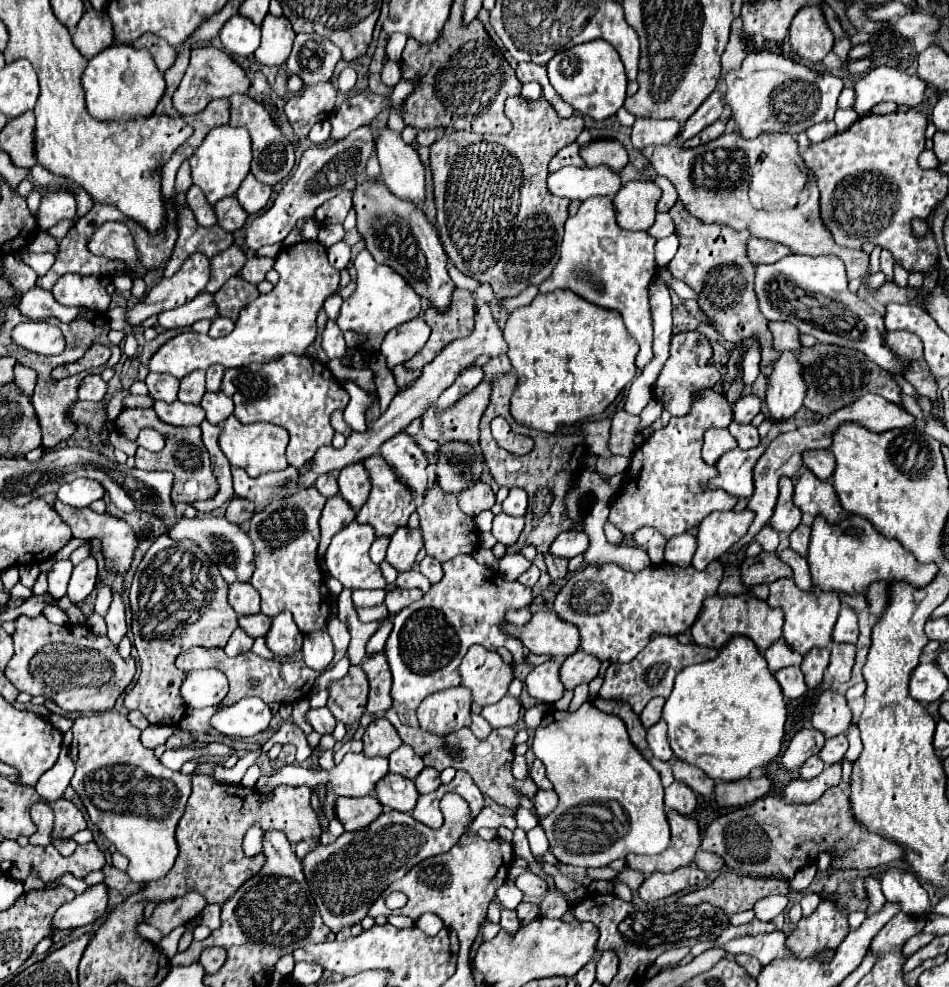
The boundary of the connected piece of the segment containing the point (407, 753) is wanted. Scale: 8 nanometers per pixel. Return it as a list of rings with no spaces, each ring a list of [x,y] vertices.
[[[403,744],[389,756],[389,772],[401,774],[405,778],[415,778],[425,768],[423,760],[411,750],[411,746]]]

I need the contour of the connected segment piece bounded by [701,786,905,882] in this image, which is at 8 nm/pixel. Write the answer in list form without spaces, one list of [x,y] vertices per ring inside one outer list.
[[[841,786],[827,790],[813,804],[787,804],[781,794],[765,796],[749,806],[735,808],[719,816],[703,834],[701,848],[719,854],[727,868],[761,878],[793,880],[795,872],[813,864],[821,852],[831,856],[835,872],[871,870],[883,864],[893,864],[904,856],[903,849],[877,834],[869,834],[855,822],[849,810],[847,792]]]

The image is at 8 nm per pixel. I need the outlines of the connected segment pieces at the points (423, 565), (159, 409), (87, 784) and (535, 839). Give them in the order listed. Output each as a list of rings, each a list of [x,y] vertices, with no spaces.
[[[425,556],[425,558],[419,562],[419,570],[429,578],[429,582],[439,582],[439,580],[443,578],[441,564],[435,562],[435,558],[431,558],[431,556]]]
[[[155,400],[153,408],[163,422],[173,426],[199,426],[205,420],[205,410],[201,406],[183,404],[179,400],[175,400],[173,404]]]
[[[117,712],[79,716],[73,722],[71,732],[71,758],[75,762],[71,786],[81,796],[91,822],[97,824],[117,852],[129,858],[127,874],[133,882],[141,886],[157,882],[177,860],[179,846],[175,830],[187,806],[193,776],[211,776],[217,764],[203,762],[191,774],[181,774],[161,766],[153,750],[141,744],[141,730],[135,728],[127,716]]]
[[[535,826],[533,830],[529,830],[527,832],[527,838],[529,838],[531,852],[535,856],[543,856],[549,850],[549,842],[547,842],[547,836],[543,834],[543,828],[541,826]]]

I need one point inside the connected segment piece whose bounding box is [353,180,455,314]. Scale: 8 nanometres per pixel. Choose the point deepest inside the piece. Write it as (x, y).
(395, 232)

